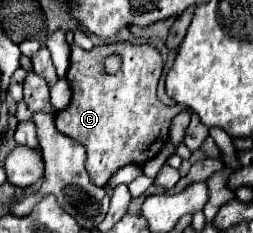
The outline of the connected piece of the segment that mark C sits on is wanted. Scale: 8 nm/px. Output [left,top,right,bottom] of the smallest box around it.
[56,44,184,186]

